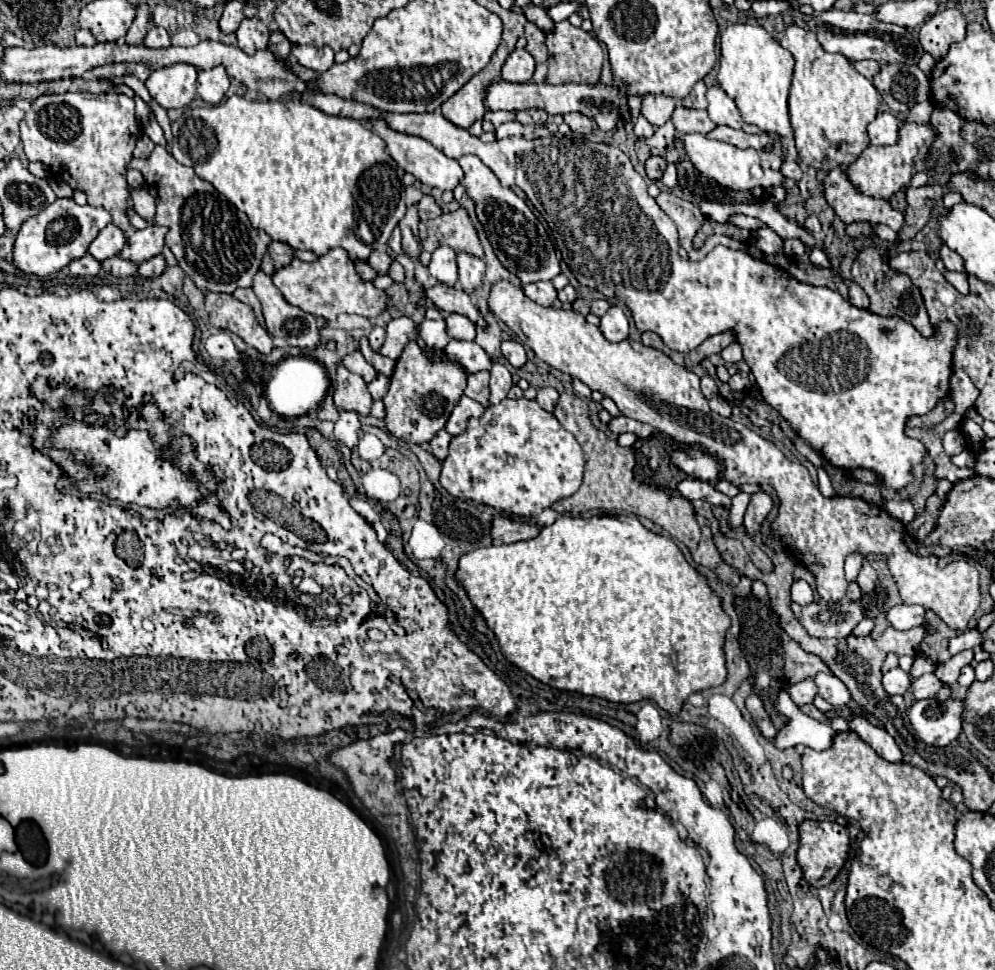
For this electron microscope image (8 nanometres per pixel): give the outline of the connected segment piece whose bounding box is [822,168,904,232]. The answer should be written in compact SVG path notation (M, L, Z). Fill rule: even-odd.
M834 168L822 182L824 198L834 214L844 222L878 222L886 224L892 230L900 230L904 226L904 214L896 212L888 200L872 198L860 194L846 178L842 168Z

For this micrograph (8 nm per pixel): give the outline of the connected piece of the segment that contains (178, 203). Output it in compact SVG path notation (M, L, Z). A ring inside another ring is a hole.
M156 146L146 160L134 158L127 169L137 169L144 174L146 190L156 198L154 222L168 228L166 244L176 256L178 266L202 292L232 294L236 288L252 286L254 274L260 270L262 256L270 244L264 230L252 228L244 212L230 206L210 182L204 182L192 168L176 162L162 146Z

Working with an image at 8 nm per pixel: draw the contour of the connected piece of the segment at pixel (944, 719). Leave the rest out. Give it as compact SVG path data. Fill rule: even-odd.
M936 698L930 700L918 700L910 710L908 710L908 718L918 734L918 738L924 744L930 746L948 746L950 742L954 742L958 738L958 734L962 732L962 710L964 704L960 700L946 700L946 702L938 702ZM936 706L936 716L934 718L926 718L924 710Z

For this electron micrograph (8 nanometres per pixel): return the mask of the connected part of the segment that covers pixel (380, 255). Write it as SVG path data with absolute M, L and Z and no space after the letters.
M378 250L372 252L372 256L370 256L370 260L368 260L368 264L378 272L378 276L388 274L390 262L392 262L392 258L390 258L386 252L378 252Z

